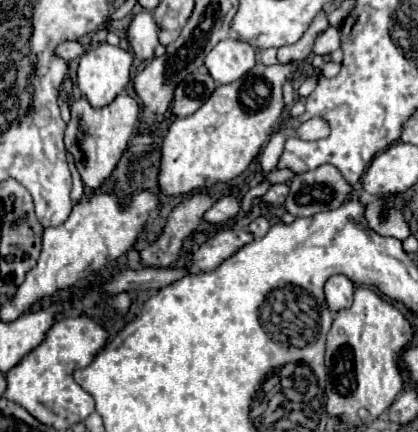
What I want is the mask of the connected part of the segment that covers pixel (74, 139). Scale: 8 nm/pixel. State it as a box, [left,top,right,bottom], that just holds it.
[64,94,140,192]

